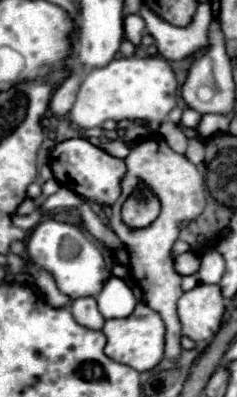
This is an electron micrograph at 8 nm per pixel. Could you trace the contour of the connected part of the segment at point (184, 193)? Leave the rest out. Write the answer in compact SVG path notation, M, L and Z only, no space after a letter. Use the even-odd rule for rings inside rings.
M152 136L148 140L142 140L130 148L128 158L124 158L128 172L122 182L122 194L112 206L112 216L108 218L108 226L118 234L118 238L126 244L128 256L130 256L130 274L134 282L138 282L144 302L156 310L164 324L166 324L166 358L176 362L182 354L180 338L182 338L182 328L180 328L180 318L176 312L176 302L182 296L180 280L182 276L176 274L174 270L174 256L172 256L172 246L178 240L180 228L194 220L206 206L206 190L204 190L204 178L198 172L198 168L184 156L176 154L162 136ZM140 182L146 182L158 196L160 200L160 214L158 218L146 226L146 228L130 228L122 222L120 208L124 200L138 188Z

